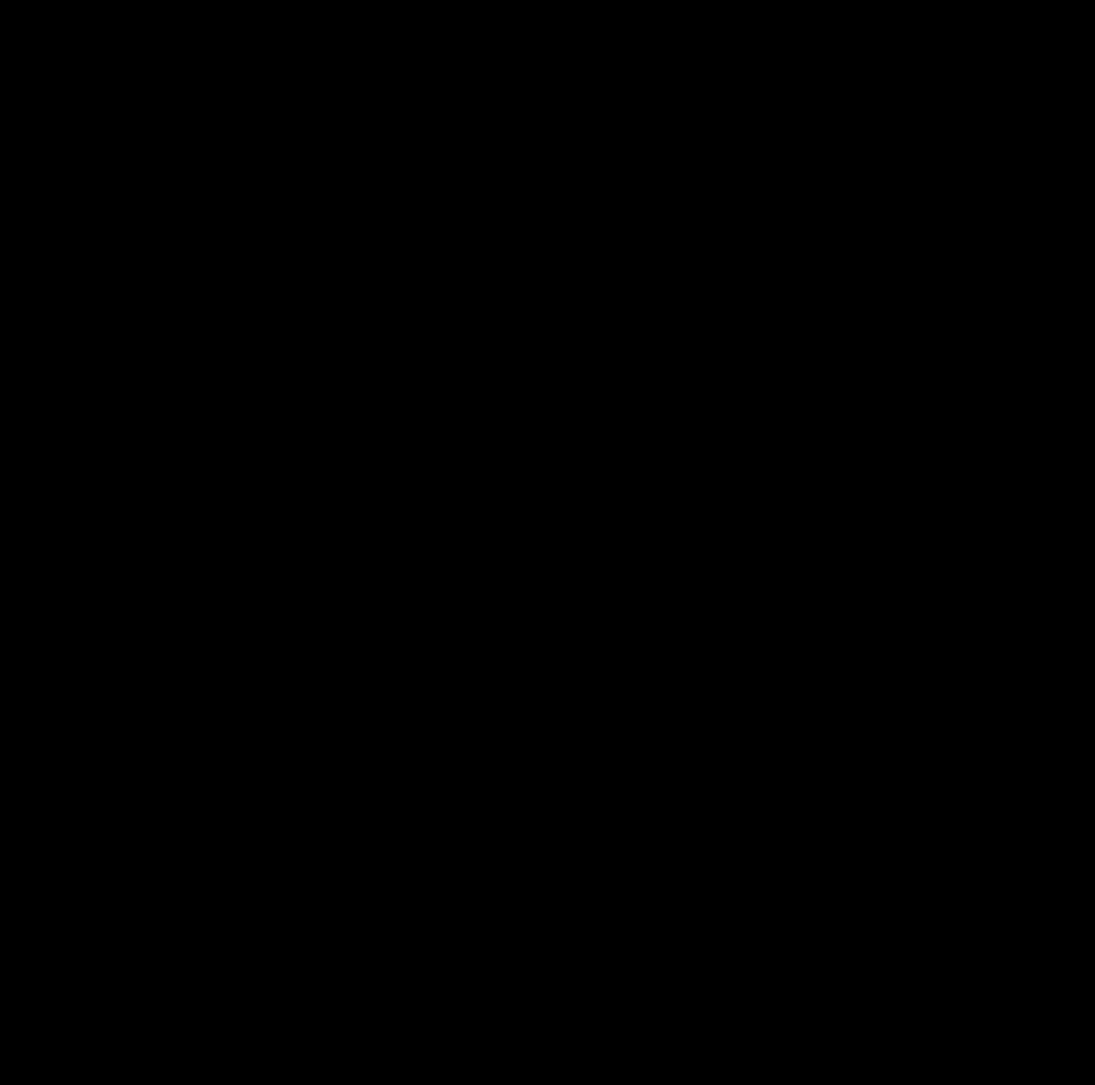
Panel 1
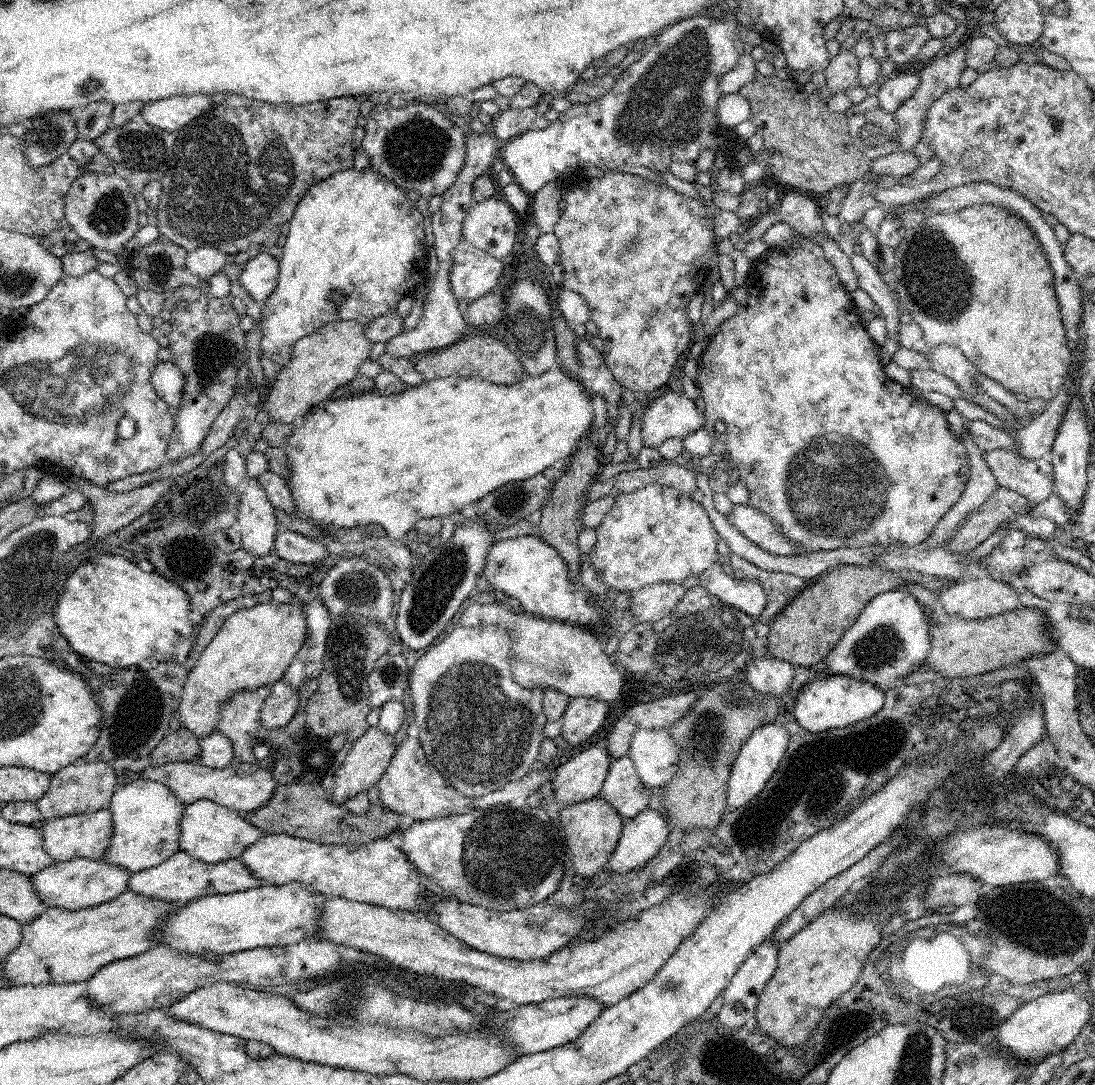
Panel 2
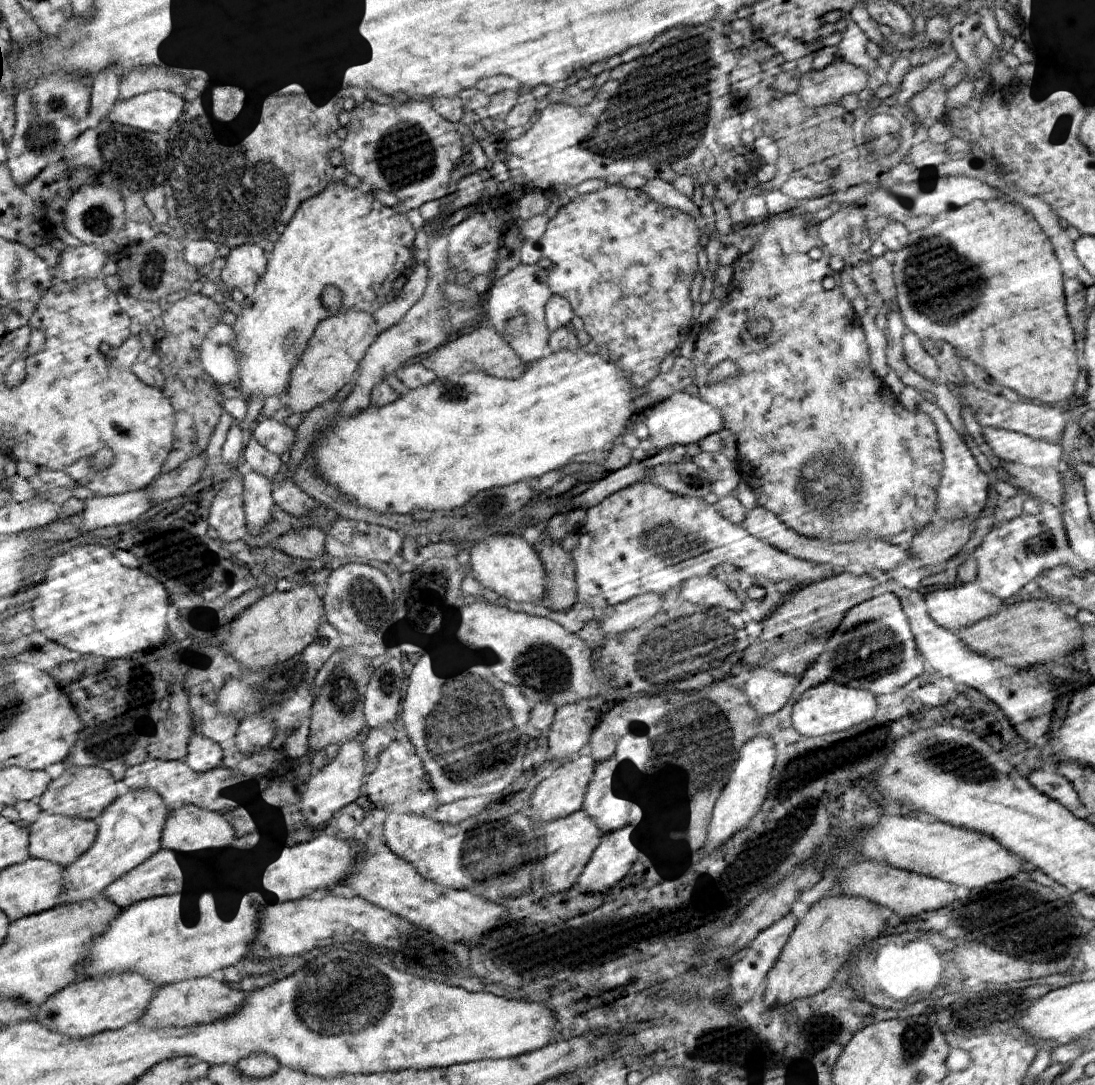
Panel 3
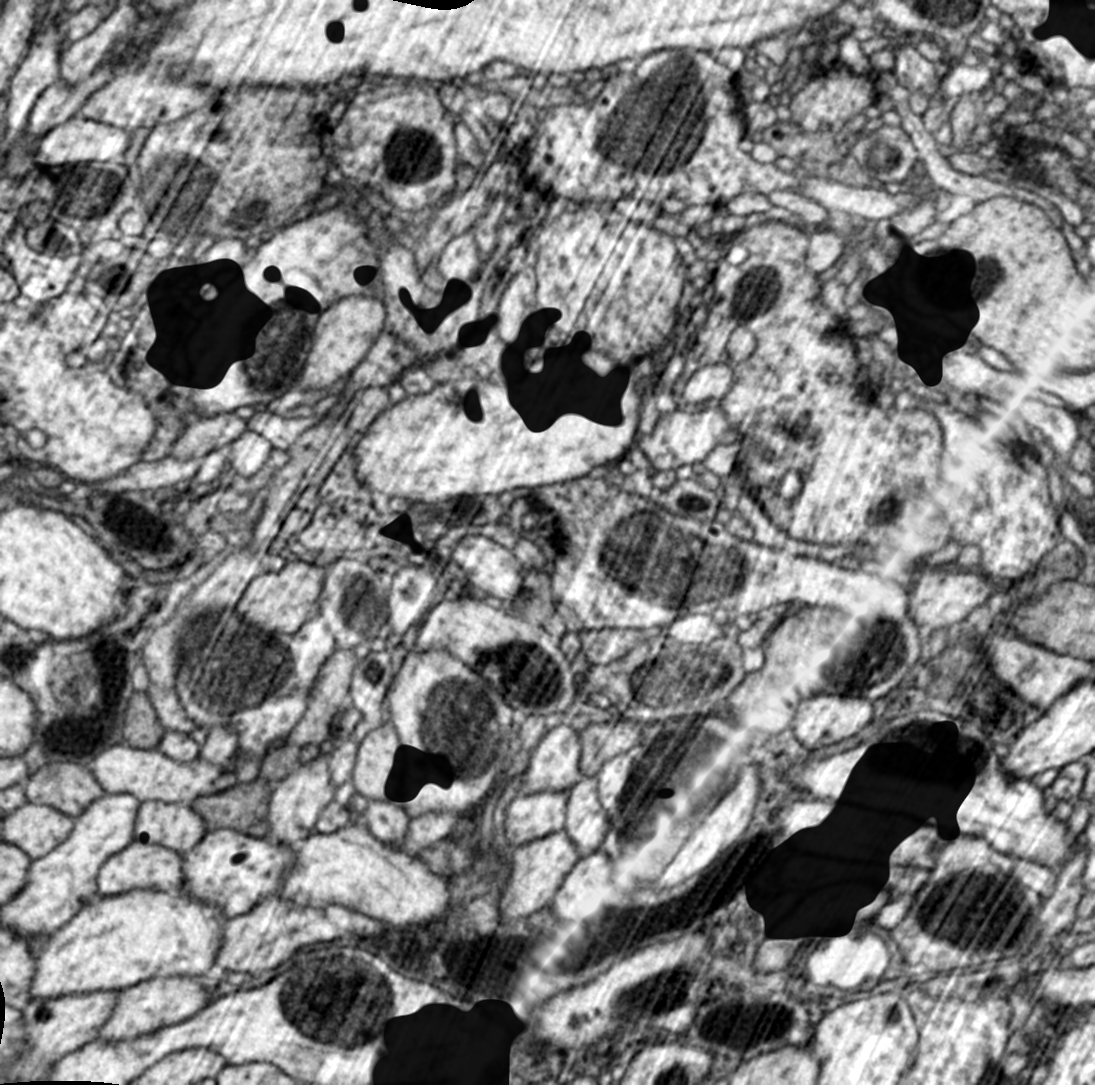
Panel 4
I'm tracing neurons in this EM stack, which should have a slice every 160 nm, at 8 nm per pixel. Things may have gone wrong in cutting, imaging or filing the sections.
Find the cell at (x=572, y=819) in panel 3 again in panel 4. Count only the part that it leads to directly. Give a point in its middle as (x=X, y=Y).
(x=536, y=872)

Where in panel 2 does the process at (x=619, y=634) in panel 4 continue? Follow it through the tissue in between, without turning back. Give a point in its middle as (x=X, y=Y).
(x=654, y=602)

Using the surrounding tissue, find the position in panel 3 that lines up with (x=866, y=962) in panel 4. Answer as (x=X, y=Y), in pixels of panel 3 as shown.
(x=892, y=975)

